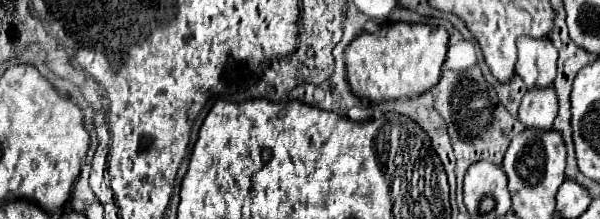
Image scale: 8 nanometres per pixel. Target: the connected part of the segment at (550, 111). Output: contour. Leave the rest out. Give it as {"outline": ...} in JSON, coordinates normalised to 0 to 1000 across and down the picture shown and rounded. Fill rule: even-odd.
{"outline":[[[922,397],[882,406],[872,434],[862,516],[865,553],[875,580],[892,580],[892,589],[918,589],[925,525],[928,525],[928,434]]]}

